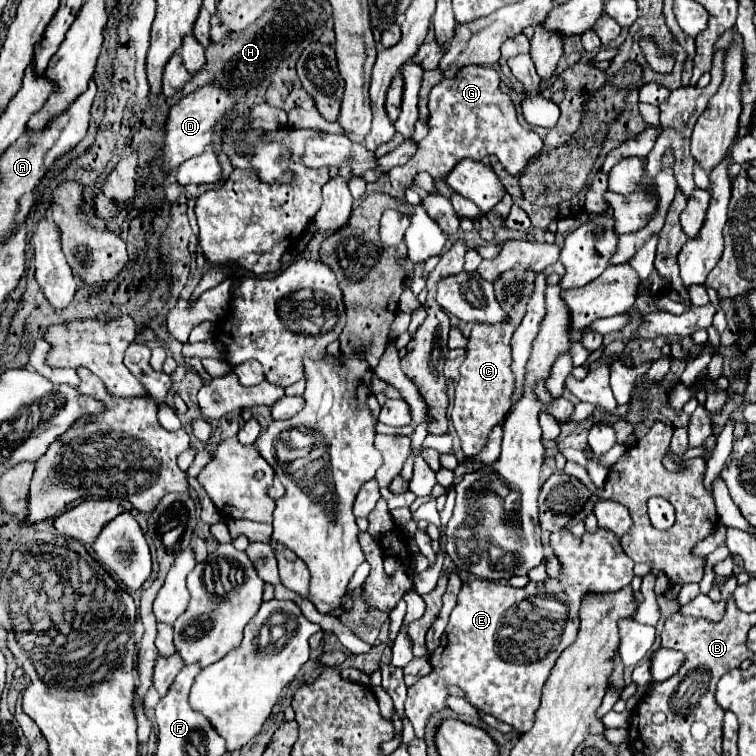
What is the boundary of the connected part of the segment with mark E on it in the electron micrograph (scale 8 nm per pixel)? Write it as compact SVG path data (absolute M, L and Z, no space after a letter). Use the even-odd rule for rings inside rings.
M567 528L551 534L551 548L561 562L563 580L547 580L543 584L527 584L527 588L517 590L509 584L491 584L485 580L471 580L463 584L457 606L449 616L449 624L445 630L445 646L437 648L435 654L429 658L433 672L421 678L415 686L409 688L405 700L405 716L411 720L417 738L423 738L427 718L445 708L445 698L449 696L445 686L455 684L465 690L467 700L481 708L483 712L495 716L501 722L511 724L517 732L527 732L535 722L535 712L541 702L541 686L545 686L545 678L549 678L549 670L553 670L553 662L557 662L559 654L575 640L579 630L579 604L581 596L587 592L617 592L633 580L633 562L621 550L619 540L607 532L597 528L595 534L583 536L577 540Z

